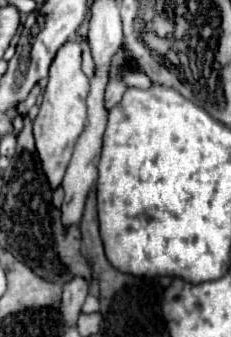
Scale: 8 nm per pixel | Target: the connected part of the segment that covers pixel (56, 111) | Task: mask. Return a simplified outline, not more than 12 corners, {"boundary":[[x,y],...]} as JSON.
{"boundary":[[78,38],[60,46],[34,120],[56,188],[84,130],[90,80]]}

